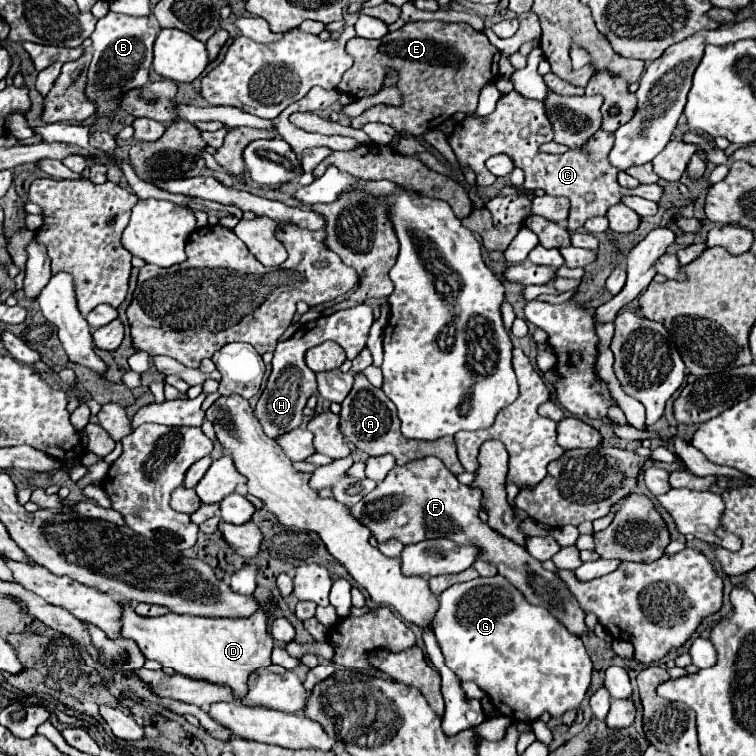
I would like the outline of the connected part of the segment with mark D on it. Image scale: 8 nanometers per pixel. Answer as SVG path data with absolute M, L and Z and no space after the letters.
M277 598L259 602L259 608L249 618L203 618L187 614L165 614L159 618L137 616L129 602L121 606L121 638L135 640L143 656L157 660L161 666L169 666L175 672L189 678L203 678L215 684L227 684L235 690L235 696L247 692L247 676L261 666L271 664L273 638L267 636L267 618L277 614Z

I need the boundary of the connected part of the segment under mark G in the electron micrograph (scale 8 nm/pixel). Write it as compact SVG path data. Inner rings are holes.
M499 574L447 588L439 596L439 608L431 626L443 652L445 666L451 668L459 680L475 682L491 698L495 710L511 720L535 722L543 712L549 712L551 718L561 718L567 710L579 708L585 698L593 664L583 640L561 626L549 610L529 604L525 596Z

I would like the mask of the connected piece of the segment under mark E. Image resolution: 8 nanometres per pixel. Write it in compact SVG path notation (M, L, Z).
M409 22L397 32L389 32L387 36L379 40L363 40L359 36L351 38L345 46L347 54L353 58L353 66L343 74L337 90L359 100L373 96L385 88L385 76L389 70L397 72L397 90L401 92L401 106L389 106L389 104L377 104L359 114L351 120L353 128L361 128L367 122L381 122L387 126L393 126L397 136L391 142L397 146L399 138L405 136L421 136L425 130L441 126L445 120L449 120L453 114L469 114L477 108L479 90L483 84L497 80L497 62L499 62L499 50L489 44L487 36L483 32L473 30L469 24L443 24L443 22Z

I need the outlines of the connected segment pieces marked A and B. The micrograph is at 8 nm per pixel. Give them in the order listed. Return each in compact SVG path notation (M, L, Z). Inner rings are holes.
M355 376L353 390L343 400L339 416L341 416L339 430L343 432L345 440L351 442L357 450L365 452L367 456L391 454L391 456L395 456L397 464L407 464L411 460L419 460L419 458L425 458L425 456L437 456L453 474L461 474L463 472L463 466L461 466L461 462L457 458L453 436L439 438L439 440L433 440L433 442L405 438L401 434L401 430L399 430L399 418L395 414L395 404L383 394L381 388L371 386L367 382L367 378L363 378L363 376Z
M109 12L105 18L101 18L95 26L95 32L91 34L93 42L93 60L87 70L87 84L85 84L85 96L89 102L93 102L95 118L113 118L121 110L123 94L135 88L143 88L147 84L149 66L151 66L151 50L153 42L157 38L157 28L149 18L137 18L137 16L125 16Z

